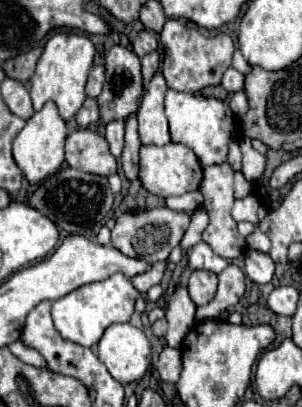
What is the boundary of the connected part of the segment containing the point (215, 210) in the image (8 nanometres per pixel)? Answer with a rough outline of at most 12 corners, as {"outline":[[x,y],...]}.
{"outline":[[233,168],[203,170],[201,194],[209,214],[203,240],[235,260],[245,238],[231,218]]}

